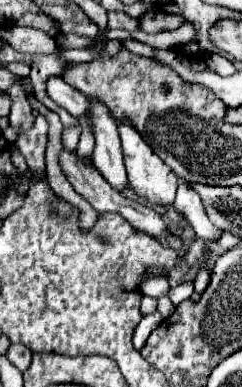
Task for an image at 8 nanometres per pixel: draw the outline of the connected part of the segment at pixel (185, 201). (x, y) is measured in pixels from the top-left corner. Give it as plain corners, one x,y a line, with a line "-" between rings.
181,180
176,193
176,199
174,202
175,210
183,212
183,218
187,218
187,222
193,226
195,234
205,238
205,240
219,240
223,230
213,226
203,210
203,204
201,204
201,198
199,194
191,188
189,182

